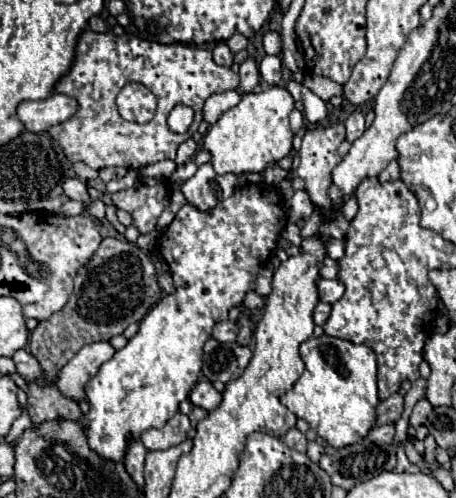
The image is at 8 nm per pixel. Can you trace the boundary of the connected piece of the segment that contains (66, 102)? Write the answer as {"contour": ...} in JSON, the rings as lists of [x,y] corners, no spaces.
{"contour":[[[50,94],[38,102],[22,102],[16,108],[16,116],[30,132],[46,132],[50,126],[62,124],[76,112],[76,100],[64,94]]]}

